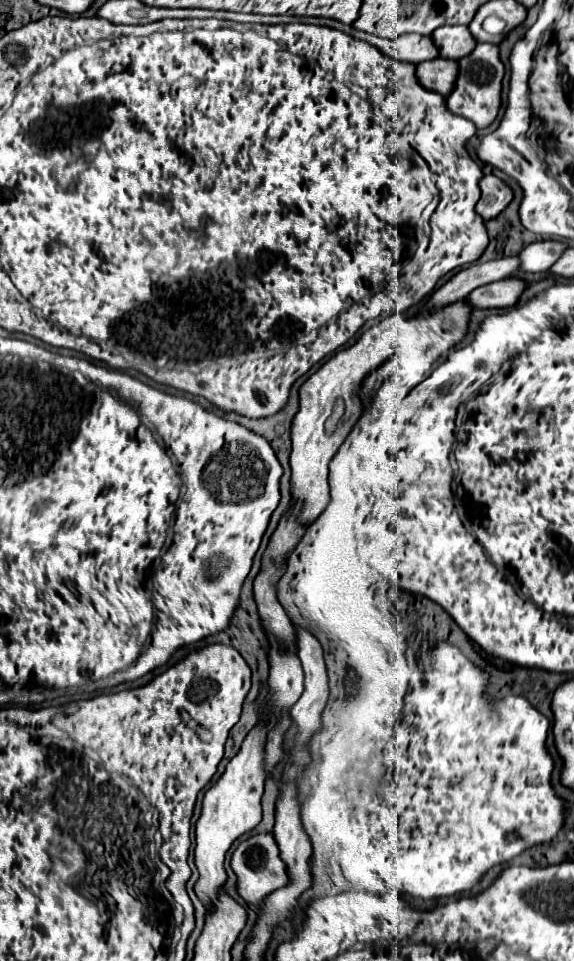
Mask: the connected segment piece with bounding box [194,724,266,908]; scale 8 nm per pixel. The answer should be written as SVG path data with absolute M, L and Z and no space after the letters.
M258 724L246 736L240 752L228 762L226 772L218 778L218 782L206 792L202 804L202 816L196 822L196 868L200 872L200 880L196 884L196 894L202 904L208 908L208 902L216 898L218 888L226 882L224 872L224 856L232 842L240 838L244 832L250 832L262 820L260 798L264 792L266 772L262 768L262 744L264 744L264 726Z

